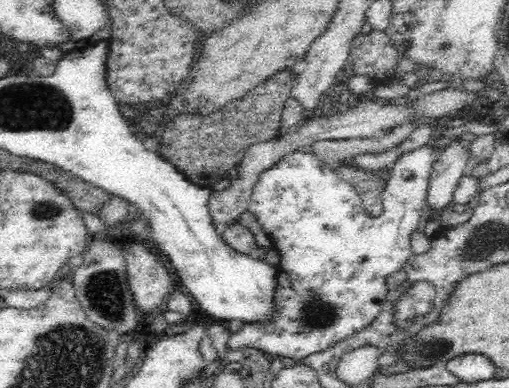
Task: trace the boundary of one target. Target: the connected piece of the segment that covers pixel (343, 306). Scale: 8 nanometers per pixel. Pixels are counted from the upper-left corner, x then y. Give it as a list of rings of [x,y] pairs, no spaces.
[[[424,144],[423,146],[403,153],[394,163],[390,171],[391,177],[385,182],[383,192],[384,211],[378,217],[371,217],[364,211],[360,197],[356,195],[354,188],[347,182],[341,180],[326,162],[316,157],[309,149],[293,150],[283,154],[271,165],[259,174],[259,178],[255,181],[248,211],[255,215],[259,226],[263,228],[263,232],[269,236],[272,248],[279,252],[281,259],[275,266],[275,288],[271,290],[271,308],[267,310],[267,316],[260,320],[248,321],[243,323],[243,328],[230,336],[231,348],[247,347],[267,352],[269,354],[278,354],[283,358],[292,358],[293,360],[301,360],[306,356],[311,356],[319,352],[325,352],[329,348],[341,344],[346,338],[361,332],[363,328],[367,328],[382,311],[383,306],[387,304],[389,289],[387,289],[387,276],[393,272],[399,272],[404,268],[407,259],[412,255],[412,246],[410,243],[415,229],[423,223],[425,198],[428,190],[428,180],[435,162],[435,146]]]

